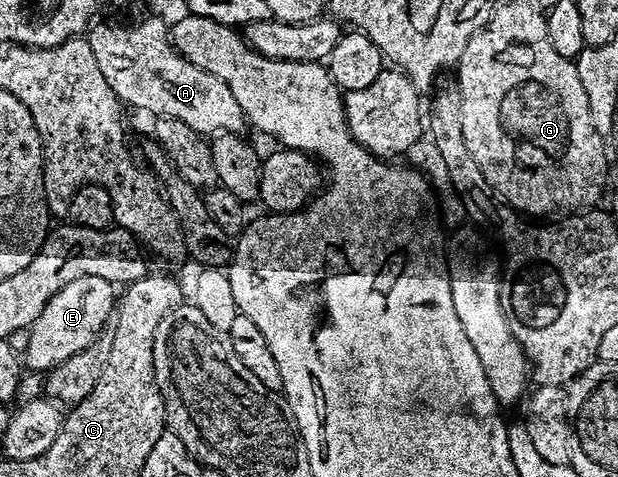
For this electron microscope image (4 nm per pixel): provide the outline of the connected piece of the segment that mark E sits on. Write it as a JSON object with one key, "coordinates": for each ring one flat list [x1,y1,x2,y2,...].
{"coordinates":[[84,276,80,280,72,280,40,312,40,316,30,327,28,346,24,351,24,362,27,367,41,372,49,372,59,366,68,356,76,356,94,337,102,331,102,327,111,321,116,310,116,287,108,280,100,280,100,276]]}

